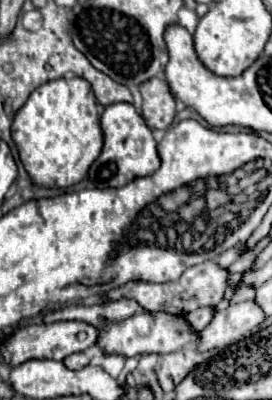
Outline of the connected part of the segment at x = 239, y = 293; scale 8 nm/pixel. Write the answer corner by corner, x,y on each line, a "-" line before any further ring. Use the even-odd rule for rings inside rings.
240,284
240,286
238,286
238,290
236,290
236,294
234,294
234,298
232,298
230,302
234,304
234,302
252,300
252,298
254,298
254,294
256,294
256,288
254,288
254,286
246,286
246,284

